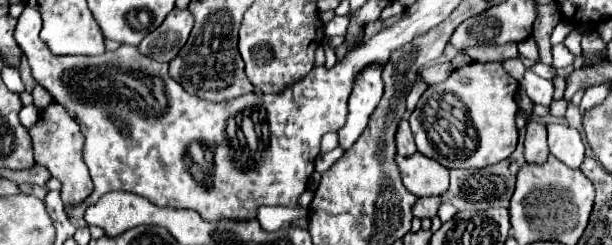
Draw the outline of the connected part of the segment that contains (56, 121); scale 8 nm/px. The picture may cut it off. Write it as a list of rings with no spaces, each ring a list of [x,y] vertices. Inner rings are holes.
[[[55,100],[39,112],[37,124],[29,130],[29,136],[33,140],[35,150],[35,162],[45,166],[53,178],[61,182],[61,200],[65,206],[79,206],[93,194],[93,182],[89,176],[89,170],[83,162],[83,136],[79,130],[79,124],[69,116],[69,112],[57,104]]]

